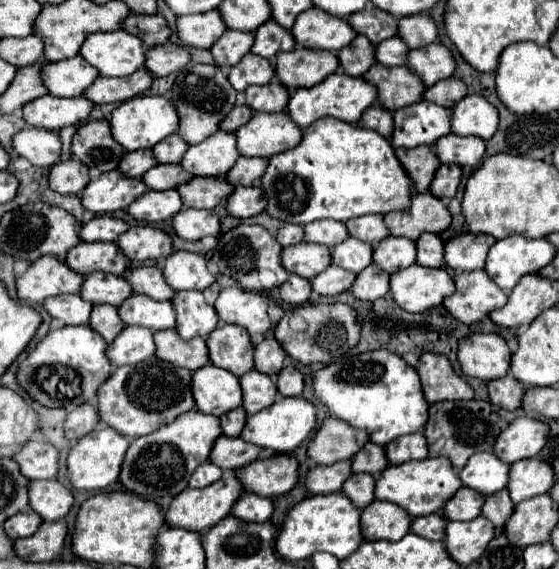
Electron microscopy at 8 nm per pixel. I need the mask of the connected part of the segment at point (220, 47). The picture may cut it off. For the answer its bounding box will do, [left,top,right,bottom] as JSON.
[210,29,254,67]

